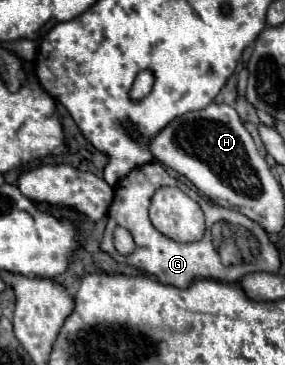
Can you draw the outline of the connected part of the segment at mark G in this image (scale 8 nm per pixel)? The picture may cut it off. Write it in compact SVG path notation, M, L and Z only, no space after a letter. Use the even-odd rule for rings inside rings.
M145 163L137 169L133 169L125 179L121 179L115 187L115 195L113 195L113 203L109 207L109 221L107 221L107 229L105 229L105 235L103 235L103 241L101 241L101 251L107 253L111 257L111 231L115 227L125 227L133 239L135 239L135 253L127 255L127 257L113 257L117 263L127 263L127 265L133 265L133 267L139 267L143 269L145 273L149 275L155 275L161 283L165 285L173 285L173 287L189 287L191 281L195 277L203 277L203 279L217 279L217 281L227 281L227 283L235 283L241 273L237 275L235 271L237 269L229 269L225 267L221 261L213 261L213 241L211 241L211 227L217 223L217 219L223 219L223 209L217 207L215 203L207 201L203 195L191 191L191 197L197 199L199 205L205 205L205 217L207 217L207 231L203 235L201 241L195 241L195 243L175 243L173 239L167 239L163 233L159 233L157 229L153 229L153 225L149 223L149 203L151 203L151 197L153 193L159 189L159 187L165 187L165 185L175 185L175 187L181 187L181 189L187 189L187 185L183 185L179 179L171 177L163 165L159 163Z

